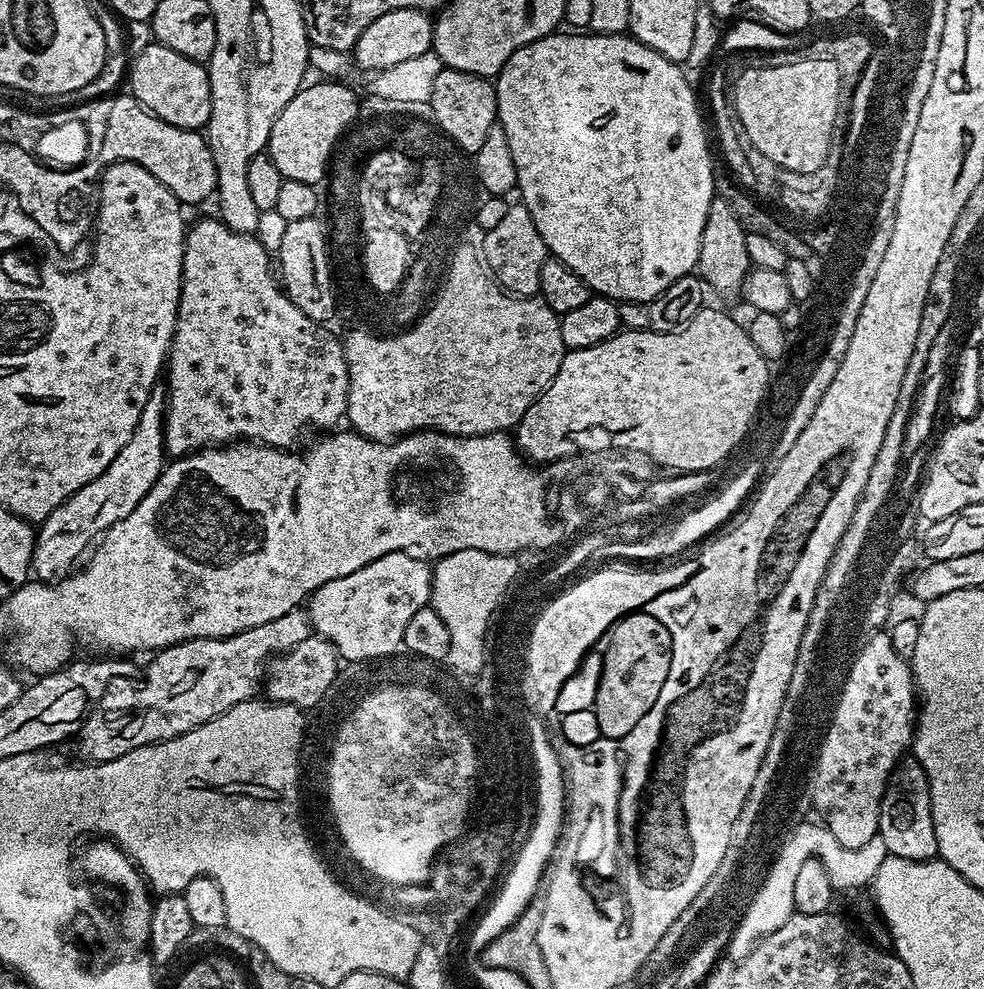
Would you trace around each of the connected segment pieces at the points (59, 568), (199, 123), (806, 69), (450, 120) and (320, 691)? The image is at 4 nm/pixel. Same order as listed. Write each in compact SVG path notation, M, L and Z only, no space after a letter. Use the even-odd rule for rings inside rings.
M157 386L153 388L142 410L142 418L138 418L138 426L130 442L126 442L126 446L118 450L118 458L114 458L114 462L110 462L110 466L106 466L106 470L98 474L94 482L86 482L82 490L70 494L70 498L66 498L66 502L62 502L62 506L58 506L58 510L54 510L54 514L50 514L39 525L30 568L35 575L36 572L40 575L37 577L41 581L52 582L69 575L74 568L72 563L80 555L83 557L108 529L122 522L122 518L126 518L126 514L131 514L134 506L138 506L138 502L142 502L142 498L150 494L150 486L158 482L166 467L165 407L165 389Z
M150 43L142 54L131 61L131 99L170 126L200 130L210 118L210 78L201 61L191 60L158 43Z
M812 60L788 66L773 68L747 68L734 83L736 101L734 107L742 120L751 141L762 154L770 158L780 170L788 174L813 172L828 162L833 147L832 127L836 124L836 111L842 108L840 102L840 75L833 61Z
M444 67L434 78L434 90L430 101L430 109L436 117L439 130L448 136L457 149L465 154L474 154L482 142L486 142L486 134L498 123L496 119L496 85L491 79L475 76L473 72L463 72Z
M313 634L290 651L273 656L268 661L266 675L262 681L262 692L269 701L277 704L292 704L301 710L312 710L321 704L341 669L342 657L336 647L323 636Z

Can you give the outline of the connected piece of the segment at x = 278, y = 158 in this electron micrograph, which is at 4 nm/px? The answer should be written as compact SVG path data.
M320 82L301 87L296 97L278 114L270 130L266 155L278 166L285 180L297 180L313 186L325 178L329 171L329 160L337 146L337 141L355 121L360 104L356 96L344 82Z

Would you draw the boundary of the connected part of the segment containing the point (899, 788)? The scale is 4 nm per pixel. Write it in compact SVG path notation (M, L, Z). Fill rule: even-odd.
M905 758L896 764L890 774L888 787L880 803L878 835L886 842L889 856L907 860L935 860L938 856L938 834L934 834L932 799L926 770L914 758Z

